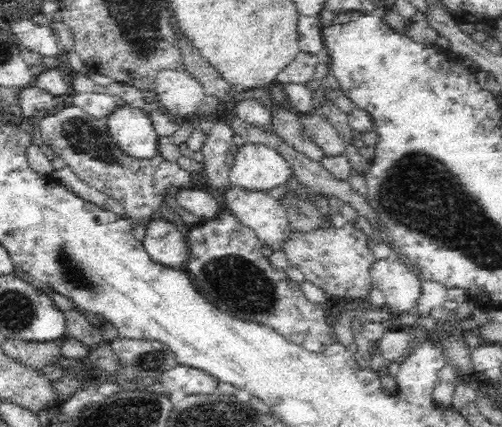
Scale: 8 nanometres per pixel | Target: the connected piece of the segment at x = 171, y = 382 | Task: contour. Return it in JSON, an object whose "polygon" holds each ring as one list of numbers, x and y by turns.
{"polygon":[[179,364,159,377,160,381,154,389,167,394,182,390,188,396,210,395,216,391,219,382,202,369]]}

